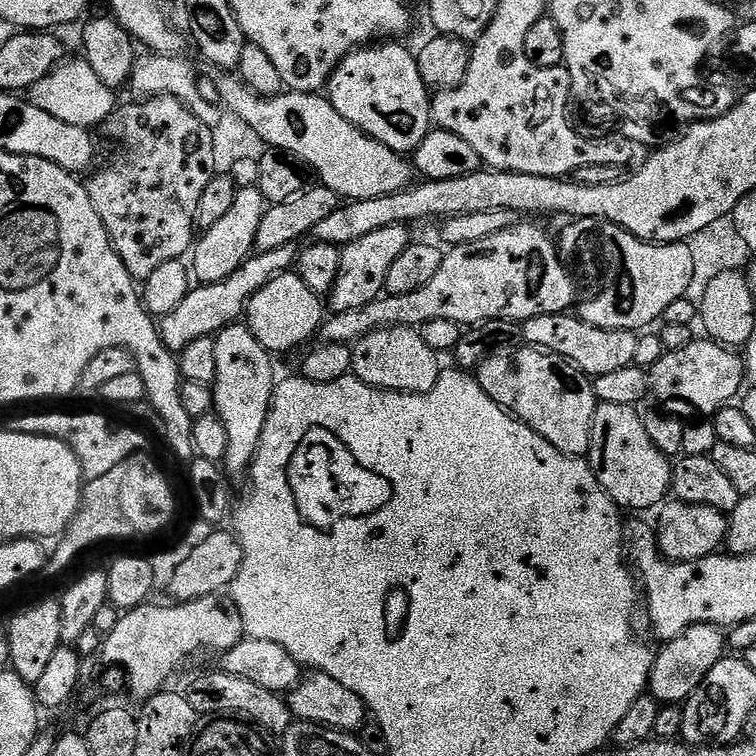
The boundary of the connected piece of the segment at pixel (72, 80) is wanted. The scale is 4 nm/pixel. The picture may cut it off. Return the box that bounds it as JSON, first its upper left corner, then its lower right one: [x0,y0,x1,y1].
[30,60,117,130]

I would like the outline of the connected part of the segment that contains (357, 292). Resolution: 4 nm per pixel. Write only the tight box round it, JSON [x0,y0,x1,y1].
[330,224,410,313]

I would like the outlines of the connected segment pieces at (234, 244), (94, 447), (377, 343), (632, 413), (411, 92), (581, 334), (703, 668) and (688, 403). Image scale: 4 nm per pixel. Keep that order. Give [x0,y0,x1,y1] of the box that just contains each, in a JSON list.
[[190,185,267,284],[10,412,144,480],[351,327,442,392],[586,403,673,514],[326,42,433,154],[523,314,638,378],[647,624,726,705],[650,338,745,418]]

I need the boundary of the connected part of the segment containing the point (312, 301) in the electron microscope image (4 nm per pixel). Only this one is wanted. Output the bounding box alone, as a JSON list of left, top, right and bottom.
[246,270,326,353]

